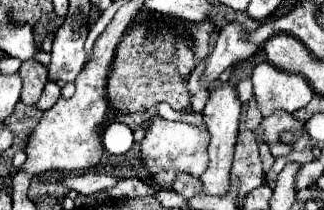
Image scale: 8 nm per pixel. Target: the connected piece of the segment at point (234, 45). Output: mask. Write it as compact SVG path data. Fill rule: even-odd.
M224 25L218 33L218 43L214 45L214 51L206 59L206 69L200 77L200 85L210 91L218 83L218 77L226 67L252 57L256 51L258 47L246 41L246 31L240 25Z

